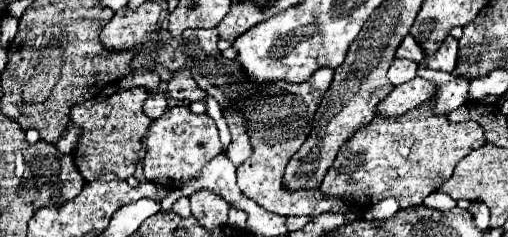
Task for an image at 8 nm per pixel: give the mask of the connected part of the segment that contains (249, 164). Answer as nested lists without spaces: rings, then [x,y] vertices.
[[[192,29],[190,33],[182,33],[180,37],[172,37],[166,45],[156,49],[156,55],[160,57],[160,63],[174,73],[174,69],[188,69],[200,89],[208,91],[222,107],[228,103],[240,105],[240,111],[248,119],[248,135],[254,147],[254,153],[250,159],[246,159],[238,167],[238,185],[240,191],[254,199],[260,207],[266,211],[272,211],[276,215],[306,215],[306,217],[318,217],[322,213],[358,213],[358,209],[340,197],[324,197],[320,189],[300,189],[290,191],[284,187],[282,177],[284,169],[290,161],[290,157],[300,149],[302,141],[312,131],[312,119],[314,113],[326,93],[326,89],[332,83],[334,71],[324,67],[316,71],[304,85],[292,85],[286,81],[276,81],[276,85],[252,85],[246,81],[244,71],[236,61],[224,59],[222,53],[216,49],[218,41],[216,29]]]

